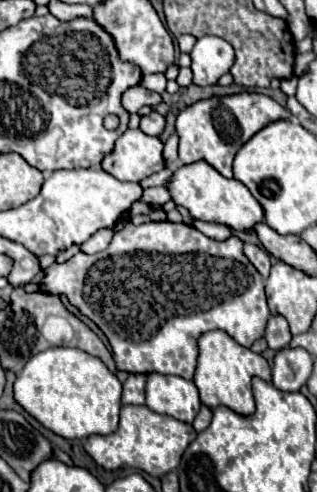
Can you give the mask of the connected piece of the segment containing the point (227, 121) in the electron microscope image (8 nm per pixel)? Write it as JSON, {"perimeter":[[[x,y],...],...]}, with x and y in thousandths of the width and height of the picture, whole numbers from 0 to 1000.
{"perimeter":[[[757,189],[726,197],[669,197],[587,217],[555,242],[555,270],[568,278],[562,315],[574,335],[650,327],[700,360],[732,364],[732,327],[744,307],[808,270],[820,258],[858,250],[858,242],[915,242],[915,226],[883,217],[864,201],[814,189]]]}

